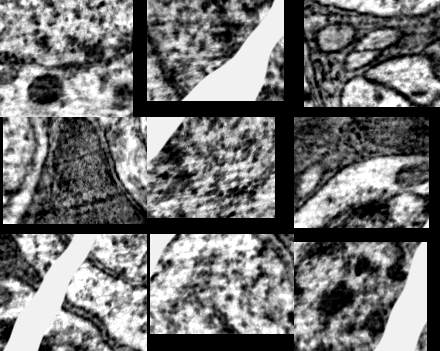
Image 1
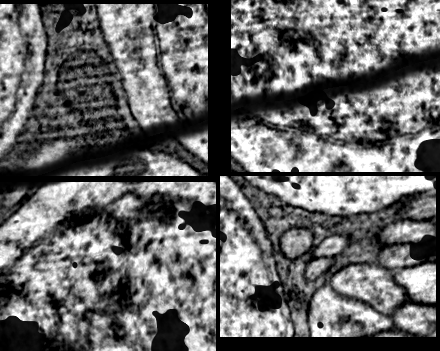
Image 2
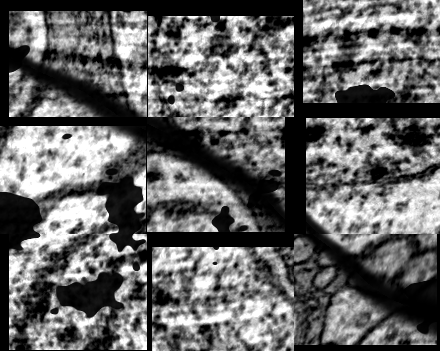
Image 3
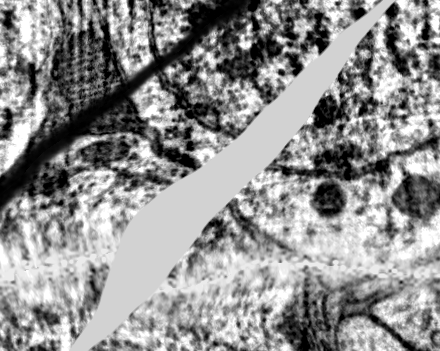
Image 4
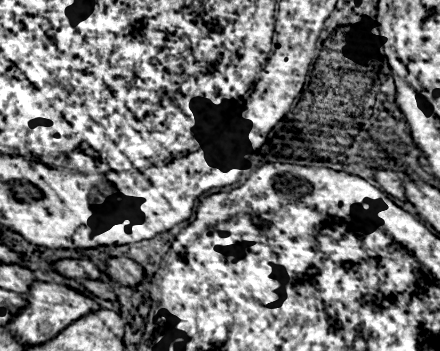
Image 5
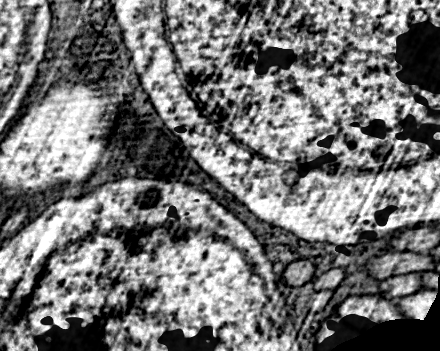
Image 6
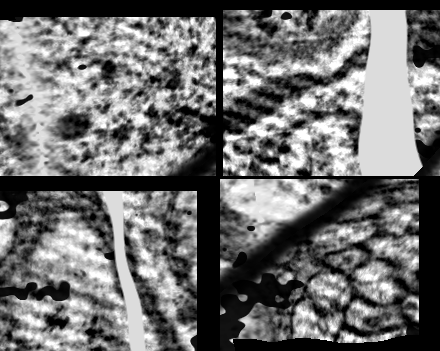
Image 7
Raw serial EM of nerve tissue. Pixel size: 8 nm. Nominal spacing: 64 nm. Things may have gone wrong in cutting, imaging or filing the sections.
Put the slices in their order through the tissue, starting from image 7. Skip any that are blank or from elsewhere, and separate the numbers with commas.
7, 3, 6, 2, 1, 5, 4

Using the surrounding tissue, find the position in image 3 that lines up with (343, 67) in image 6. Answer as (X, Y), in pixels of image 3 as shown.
(342, 71)

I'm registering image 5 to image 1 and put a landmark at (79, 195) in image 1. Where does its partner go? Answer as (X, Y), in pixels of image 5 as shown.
(352, 96)

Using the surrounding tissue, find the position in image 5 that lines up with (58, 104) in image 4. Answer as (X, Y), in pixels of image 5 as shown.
(380, 94)

